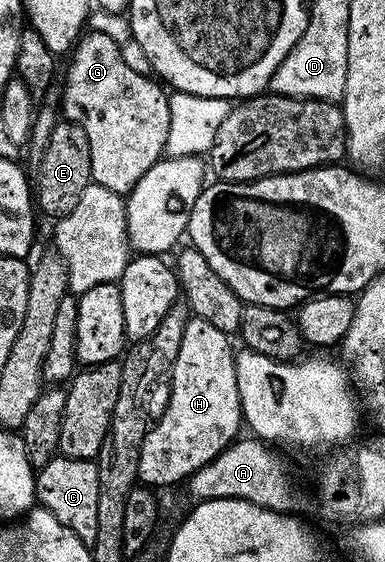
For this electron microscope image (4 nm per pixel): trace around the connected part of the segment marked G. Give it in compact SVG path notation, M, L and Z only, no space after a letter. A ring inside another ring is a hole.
M92 30L79 37L69 56L67 77L61 83L61 112L66 119L81 126L85 138L89 138L92 181L105 186L105 190L126 194L143 177L145 170L164 155L169 136L169 102L168 93L162 92L150 75L137 74L125 64L120 45L107 34Z

